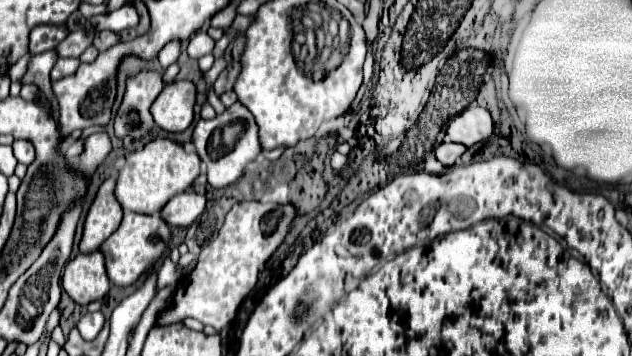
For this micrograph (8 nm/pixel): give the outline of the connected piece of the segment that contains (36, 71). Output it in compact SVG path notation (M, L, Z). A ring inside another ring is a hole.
M48 50L48 52L42 52L38 56L32 58L30 62L30 72L24 75L21 82L22 85L34 84L42 91L46 97L51 101L53 107L53 117L55 121L59 122L59 106L56 96L52 91L52 82L50 79L50 72L52 66L56 64L58 60L58 52L56 50Z

